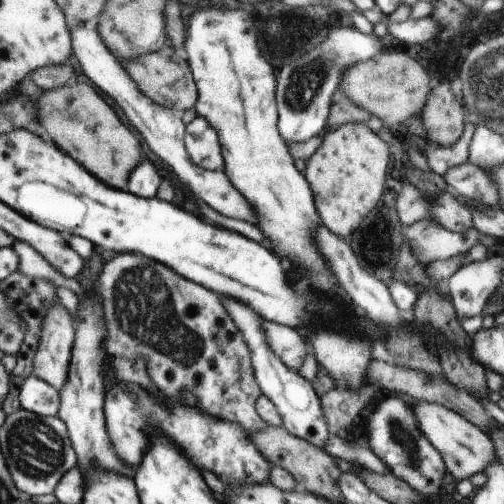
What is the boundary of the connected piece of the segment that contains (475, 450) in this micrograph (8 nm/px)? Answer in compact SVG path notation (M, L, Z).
M428 401L415 402L414 415L421 425L426 439L441 456L446 472L451 474L455 482L467 479L477 472L483 472L496 460L495 448L491 438L460 413L444 405L429 403Z

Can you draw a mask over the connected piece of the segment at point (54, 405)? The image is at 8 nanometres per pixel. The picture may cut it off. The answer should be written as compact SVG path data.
M29 375L19 387L18 401L26 411L53 417L59 415L60 393L40 377Z

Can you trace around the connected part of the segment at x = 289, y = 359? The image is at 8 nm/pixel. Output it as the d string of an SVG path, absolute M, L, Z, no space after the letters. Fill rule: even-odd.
M260 322L263 337L273 351L273 354L289 369L295 372L303 362L305 356L305 342L297 334L297 330L275 324L275 322Z

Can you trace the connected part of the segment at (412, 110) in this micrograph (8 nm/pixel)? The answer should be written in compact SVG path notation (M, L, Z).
M388 49L376 59L358 62L346 69L341 90L353 104L382 120L384 126L401 124L426 106L427 92L431 88L427 86L425 71L417 60L409 58L405 52Z

